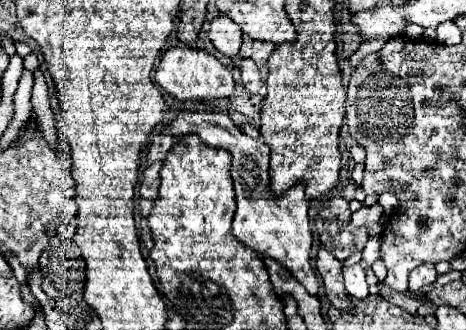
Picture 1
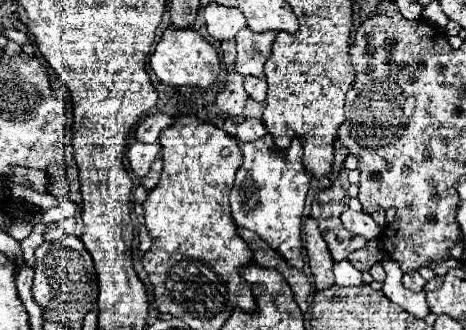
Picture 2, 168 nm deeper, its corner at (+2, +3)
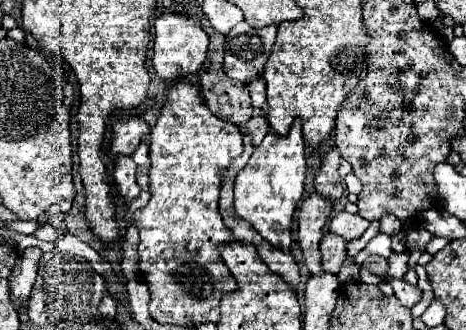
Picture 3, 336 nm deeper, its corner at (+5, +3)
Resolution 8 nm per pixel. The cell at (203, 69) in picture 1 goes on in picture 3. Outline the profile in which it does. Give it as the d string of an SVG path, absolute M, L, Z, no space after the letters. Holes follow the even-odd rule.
M163 14L155 20L155 46L153 46L153 68L161 80L181 80L183 76L197 74L207 58L209 36L191 18L181 14Z

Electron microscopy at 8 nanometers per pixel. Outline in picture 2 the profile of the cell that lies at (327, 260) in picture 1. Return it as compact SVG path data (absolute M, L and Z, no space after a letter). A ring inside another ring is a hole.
M308 218L304 224L304 240L306 240L308 264L314 274L316 290L326 290L326 288L334 286L334 274L332 274L334 260L330 258L328 246L326 246L314 218Z

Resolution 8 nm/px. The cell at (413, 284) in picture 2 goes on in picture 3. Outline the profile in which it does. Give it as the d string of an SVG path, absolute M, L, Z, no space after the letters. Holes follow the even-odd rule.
M387 278L385 280L393 290L395 290L395 296L399 298L399 302L407 308L411 308L419 298L421 298L421 290L419 286L413 286L409 282L405 282L403 278Z

